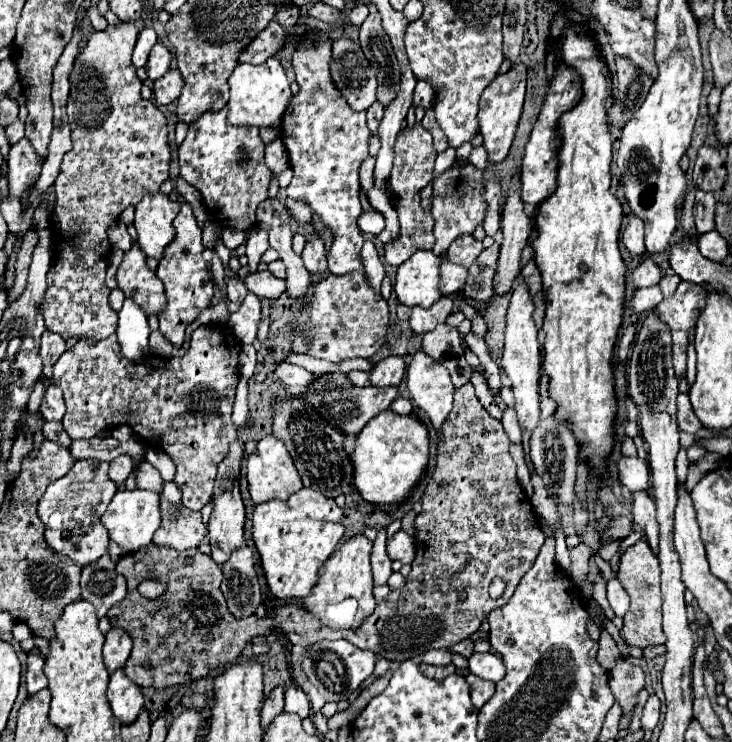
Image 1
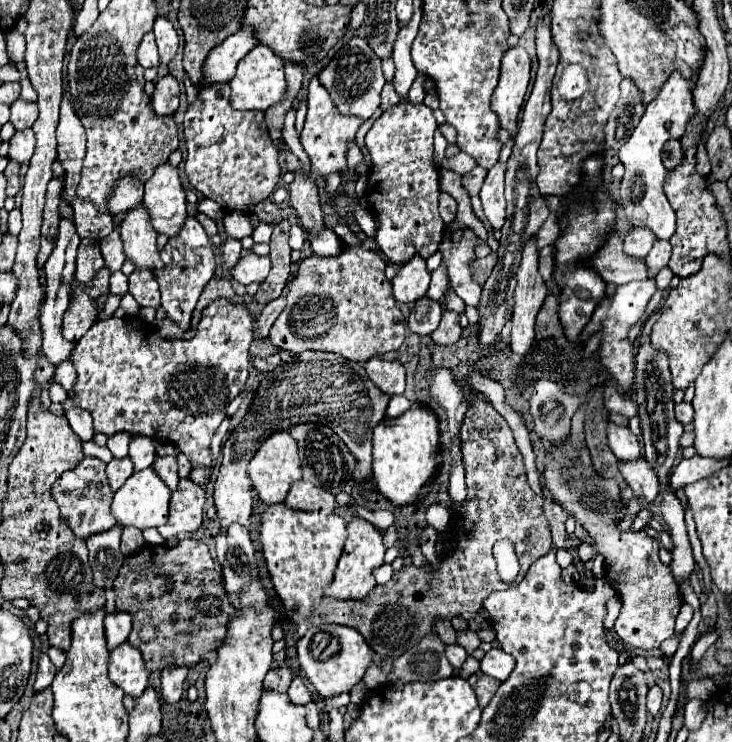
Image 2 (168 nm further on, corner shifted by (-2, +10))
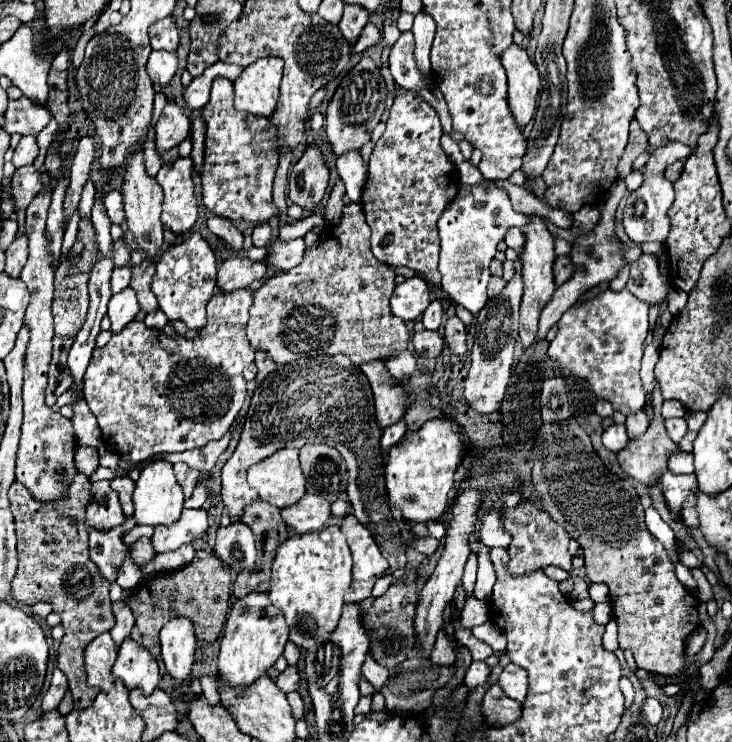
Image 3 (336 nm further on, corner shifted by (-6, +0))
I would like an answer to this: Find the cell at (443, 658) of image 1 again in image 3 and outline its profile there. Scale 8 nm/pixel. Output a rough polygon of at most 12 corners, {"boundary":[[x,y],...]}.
{"boundary":[[476,662],[466,668],[464,684],[476,688],[486,682],[490,668]]}

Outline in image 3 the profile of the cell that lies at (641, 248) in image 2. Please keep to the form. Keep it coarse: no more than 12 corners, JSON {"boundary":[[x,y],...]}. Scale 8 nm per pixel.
{"boundary":[[642,254],[630,264],[626,288],[648,304],[664,302],[670,282],[658,258]]}

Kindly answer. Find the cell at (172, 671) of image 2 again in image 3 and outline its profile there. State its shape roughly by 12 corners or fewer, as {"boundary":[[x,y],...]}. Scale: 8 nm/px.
{"boundary":[[188,618],[160,630],[162,660],[176,682],[190,682],[196,638]]}

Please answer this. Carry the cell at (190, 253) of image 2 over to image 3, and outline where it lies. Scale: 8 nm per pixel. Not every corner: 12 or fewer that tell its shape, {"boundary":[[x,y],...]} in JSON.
{"boundary":[[200,234],[168,246],[152,292],[168,320],[204,328],[218,266]]}

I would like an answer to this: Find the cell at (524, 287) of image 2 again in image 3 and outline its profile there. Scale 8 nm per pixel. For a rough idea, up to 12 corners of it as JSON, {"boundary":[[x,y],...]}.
{"boundary":[[544,218],[526,224],[520,342],[536,340],[556,290],[554,238]]}

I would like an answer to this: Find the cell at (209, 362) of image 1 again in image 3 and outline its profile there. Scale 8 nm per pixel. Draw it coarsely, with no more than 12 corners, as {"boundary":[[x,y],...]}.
{"boundary":[[250,290],[192,340],[130,322],[84,398],[138,464],[220,440],[254,362]]}

